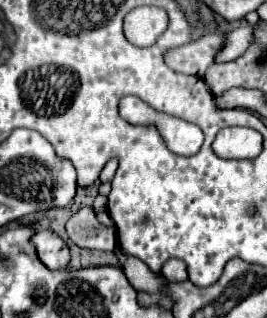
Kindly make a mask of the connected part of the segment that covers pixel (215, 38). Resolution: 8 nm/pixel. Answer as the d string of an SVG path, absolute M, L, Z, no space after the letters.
M208 35L194 43L188 43L184 47L176 47L166 51L164 61L172 71L184 73L184 75L198 75L204 77L206 69L214 63L216 51L222 47L224 35Z

